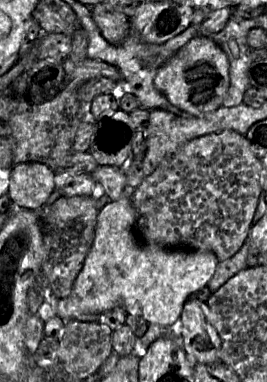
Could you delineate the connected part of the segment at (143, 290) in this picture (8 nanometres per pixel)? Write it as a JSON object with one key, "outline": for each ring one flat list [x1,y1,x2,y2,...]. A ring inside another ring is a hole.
{"outline":[[122,195,117,200,108,200,99,210,92,246,85,258,72,291,67,297,79,310,99,315,118,305,122,305,127,314,141,315,149,324,170,327,179,324,179,318,185,302,191,294,208,286,219,260,211,251,171,249,150,244,141,232,136,232,137,213,131,196]]}

